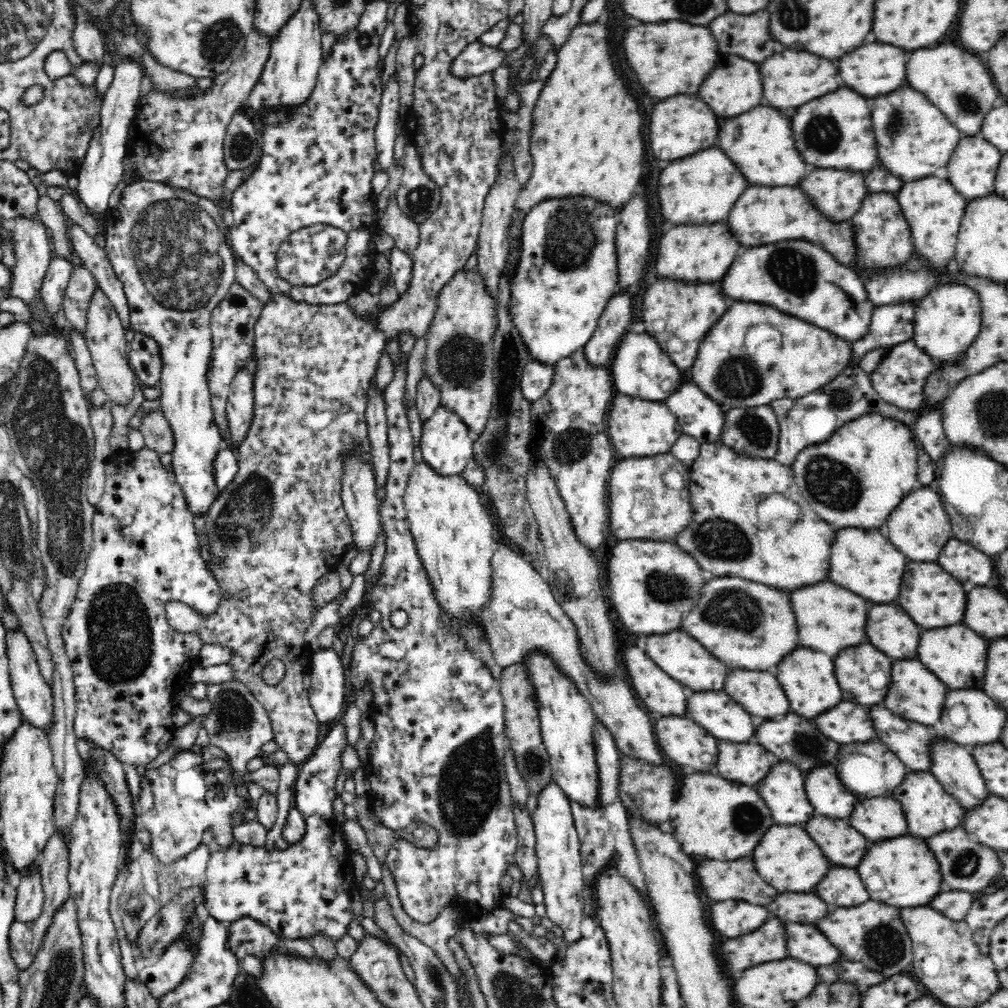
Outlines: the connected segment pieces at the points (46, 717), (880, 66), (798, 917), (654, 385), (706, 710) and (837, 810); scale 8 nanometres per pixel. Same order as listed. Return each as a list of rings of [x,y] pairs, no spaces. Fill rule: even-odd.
[[[24,633],[7,634],[5,639],[9,658],[9,677],[15,703],[22,718],[26,719],[32,726],[47,730],[53,721],[54,695],[51,686],[44,680],[35,652]]]
[[[870,42],[842,56],[838,62],[838,70],[844,78],[844,84],[864,96],[888,94],[906,82],[906,64],[908,64],[906,56],[908,52],[904,48],[896,48],[892,44],[882,44],[882,42]]]
[[[782,894],[768,908],[782,920],[802,924],[816,924],[830,914],[828,904],[814,894]]]
[[[628,332],[622,338],[616,358],[609,365],[614,376],[614,384],[622,394],[640,396],[644,400],[664,400],[674,392],[680,384],[680,368],[668,358],[668,354],[660,348],[660,344],[650,333],[638,334]]]
[[[724,690],[722,692],[696,692],[688,700],[688,710],[694,714],[694,720],[716,738],[724,738],[730,742],[746,742],[756,734],[752,716],[738,702],[734,702]]]
[[[834,766],[816,768],[806,776],[806,790],[816,812],[830,818],[846,818],[854,812],[858,798],[842,784]]]

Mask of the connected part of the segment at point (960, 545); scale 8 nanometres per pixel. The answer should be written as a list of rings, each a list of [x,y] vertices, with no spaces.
[[[954,538],[944,546],[938,564],[960,582],[986,586],[994,578],[994,562],[990,556]]]

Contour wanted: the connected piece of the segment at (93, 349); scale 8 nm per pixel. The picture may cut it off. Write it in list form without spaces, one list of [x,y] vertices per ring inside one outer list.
[[[100,287],[94,292],[87,311],[85,342],[95,365],[99,388],[110,397],[111,402],[124,404],[132,395],[136,377],[128,363],[128,343],[125,340],[124,325],[112,302]]]

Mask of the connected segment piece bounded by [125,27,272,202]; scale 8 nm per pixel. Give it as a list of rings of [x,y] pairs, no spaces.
[[[254,27],[244,41],[242,52],[234,59],[230,68],[213,79],[211,88],[199,91],[190,98],[174,97],[174,94],[160,94],[150,90],[139,100],[134,119],[130,126],[128,155],[125,159],[125,176],[133,180],[146,180],[166,183],[172,187],[210,198],[214,202],[222,202],[228,198],[223,194],[223,180],[228,174],[224,166],[223,140],[229,120],[244,110],[246,100],[256,86],[271,52],[272,39],[258,27]]]

